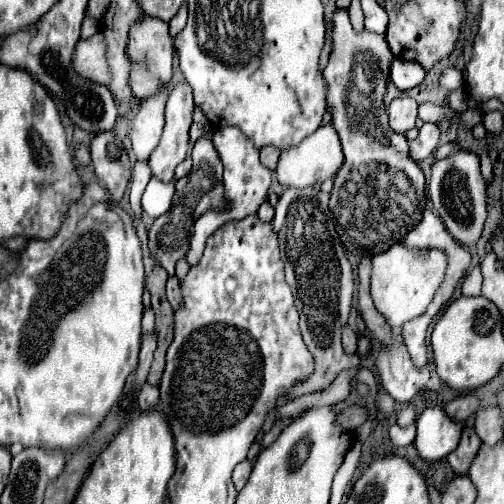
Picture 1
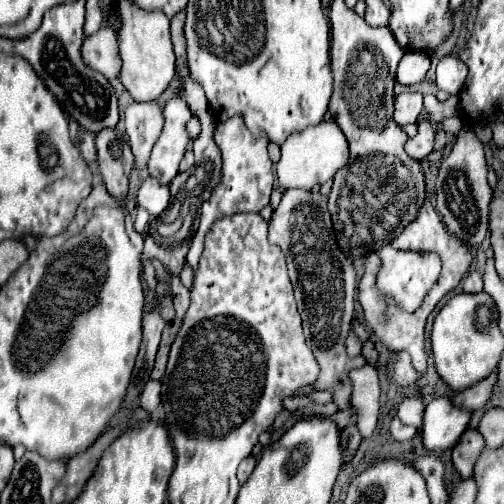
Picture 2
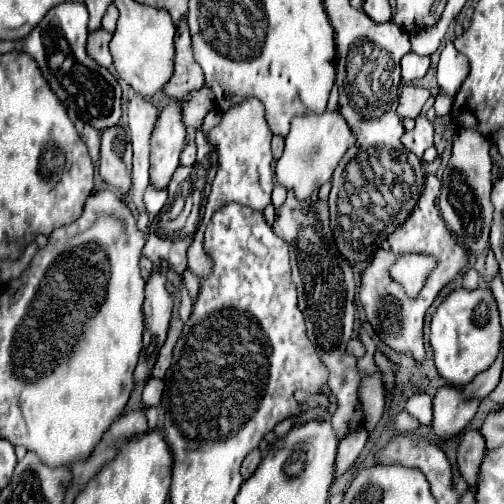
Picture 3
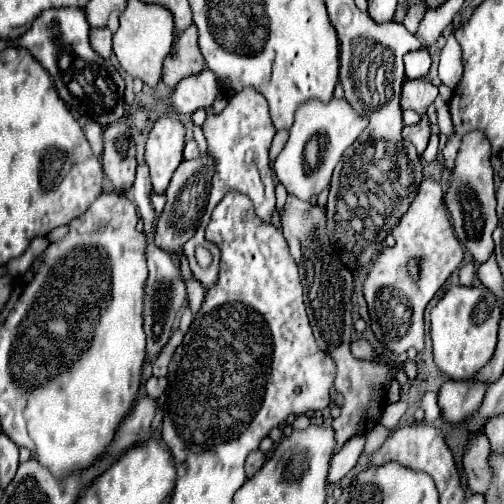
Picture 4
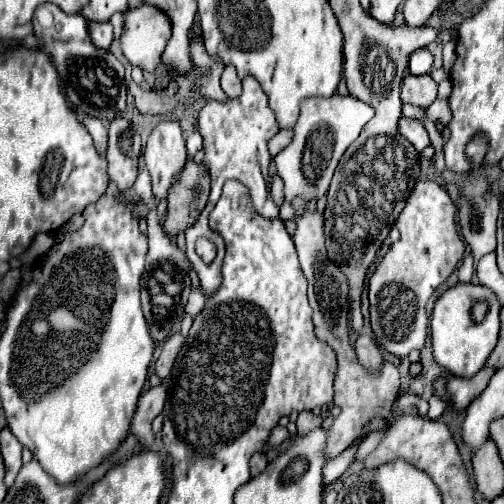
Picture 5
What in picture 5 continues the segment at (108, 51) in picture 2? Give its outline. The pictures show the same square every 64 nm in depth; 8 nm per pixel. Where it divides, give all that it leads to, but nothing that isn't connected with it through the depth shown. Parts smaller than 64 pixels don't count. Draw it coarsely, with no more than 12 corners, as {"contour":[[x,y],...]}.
{"contour":[[90,24],[94,46],[108,50],[114,40],[112,26]]}

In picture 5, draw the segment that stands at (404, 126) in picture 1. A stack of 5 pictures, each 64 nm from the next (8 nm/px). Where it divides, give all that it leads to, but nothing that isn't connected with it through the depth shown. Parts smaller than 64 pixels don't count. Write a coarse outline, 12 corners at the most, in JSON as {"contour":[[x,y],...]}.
{"contour":[[408,74],[402,102],[426,110],[438,94],[428,76]]}

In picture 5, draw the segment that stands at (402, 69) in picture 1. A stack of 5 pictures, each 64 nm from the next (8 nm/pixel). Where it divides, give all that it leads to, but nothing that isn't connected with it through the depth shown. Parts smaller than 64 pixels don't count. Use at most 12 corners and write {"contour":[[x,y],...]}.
{"contour":[[426,48],[412,52],[410,74],[428,74],[432,54]]}

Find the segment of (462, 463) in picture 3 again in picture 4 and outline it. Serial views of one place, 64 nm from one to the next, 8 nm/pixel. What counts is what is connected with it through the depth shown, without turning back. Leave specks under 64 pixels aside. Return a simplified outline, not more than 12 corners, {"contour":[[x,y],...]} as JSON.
{"contour":[[472,434],[462,458],[468,488],[484,494],[490,484],[490,444]]}

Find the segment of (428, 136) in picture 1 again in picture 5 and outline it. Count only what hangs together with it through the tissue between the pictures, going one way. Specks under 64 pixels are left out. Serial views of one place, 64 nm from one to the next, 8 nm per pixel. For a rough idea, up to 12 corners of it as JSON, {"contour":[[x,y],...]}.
{"contour":[[402,118],[400,134],[418,152],[430,146],[428,132],[418,120]]}

